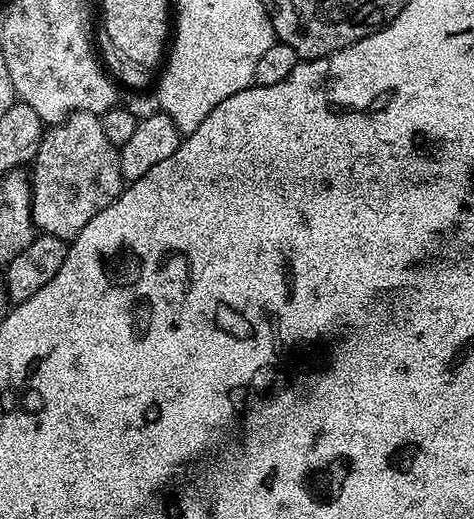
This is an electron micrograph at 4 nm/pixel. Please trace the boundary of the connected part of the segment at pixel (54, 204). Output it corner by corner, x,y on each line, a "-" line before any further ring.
71,113
58,125
49,126
42,134
42,142
36,151
28,176
35,230
56,235
68,243
73,241
80,231
84,231
84,227
88,227
88,223
92,223
92,219
96,219
96,215
100,215
100,211
104,211
108,203
116,200
124,188
118,149
104,135
102,118
97,113

